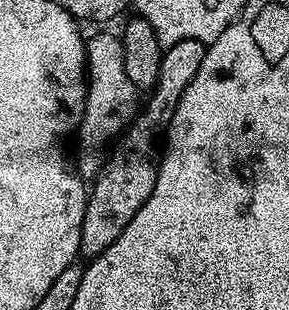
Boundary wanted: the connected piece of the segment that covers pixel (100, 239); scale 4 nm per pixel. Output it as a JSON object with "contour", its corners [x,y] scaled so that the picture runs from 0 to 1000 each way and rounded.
{"contour":[[[609,132],[609,145],[571,155],[554,197],[547,271],[516,297],[519,323],[467,368],[453,400],[408,439],[377,477],[353,542],[318,581],[298,632],[291,713],[277,739],[277,810],[287,826],[322,829],[360,816],[471,687],[484,687],[484,661],[526,635],[526,610],[540,610],[547,529],[554,523],[554,465],[574,419],[588,413],[595,365],[609,365],[609,339],[651,287],[664,248],[692,223],[706,197],[716,142],[692,132]]]}

